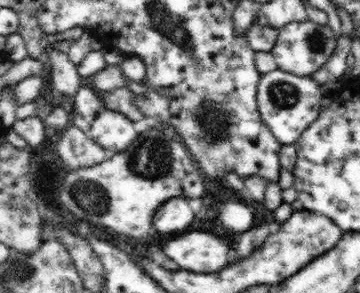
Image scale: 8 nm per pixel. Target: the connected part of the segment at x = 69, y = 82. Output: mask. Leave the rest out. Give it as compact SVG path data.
M52 50L47 53L49 63L51 63L51 79L53 87L59 93L60 97L69 95L72 98L81 85L80 74L77 67L68 58L67 52Z

